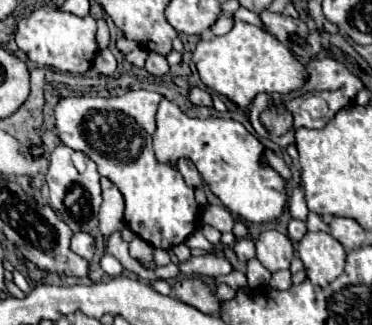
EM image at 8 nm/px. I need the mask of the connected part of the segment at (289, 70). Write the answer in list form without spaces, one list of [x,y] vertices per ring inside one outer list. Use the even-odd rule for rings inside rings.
[[[235,21],[233,29],[221,37],[211,35],[201,39],[193,51],[193,61],[201,81],[219,95],[231,99],[241,109],[245,109],[259,93],[287,95],[303,89],[307,81],[303,63],[293,57],[289,49],[285,49],[273,35],[243,21]]]

